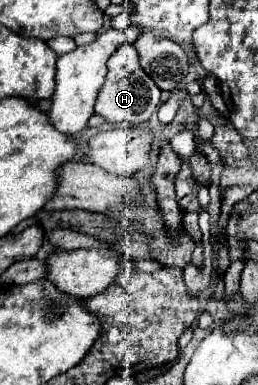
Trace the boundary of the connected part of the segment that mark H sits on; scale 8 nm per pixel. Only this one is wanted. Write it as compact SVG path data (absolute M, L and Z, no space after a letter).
M123 43L115 55L107 61L107 77L99 91L95 113L103 115L109 123L127 123L131 127L147 121L159 107L161 89L151 81L151 77L139 67L139 55L133 43Z

